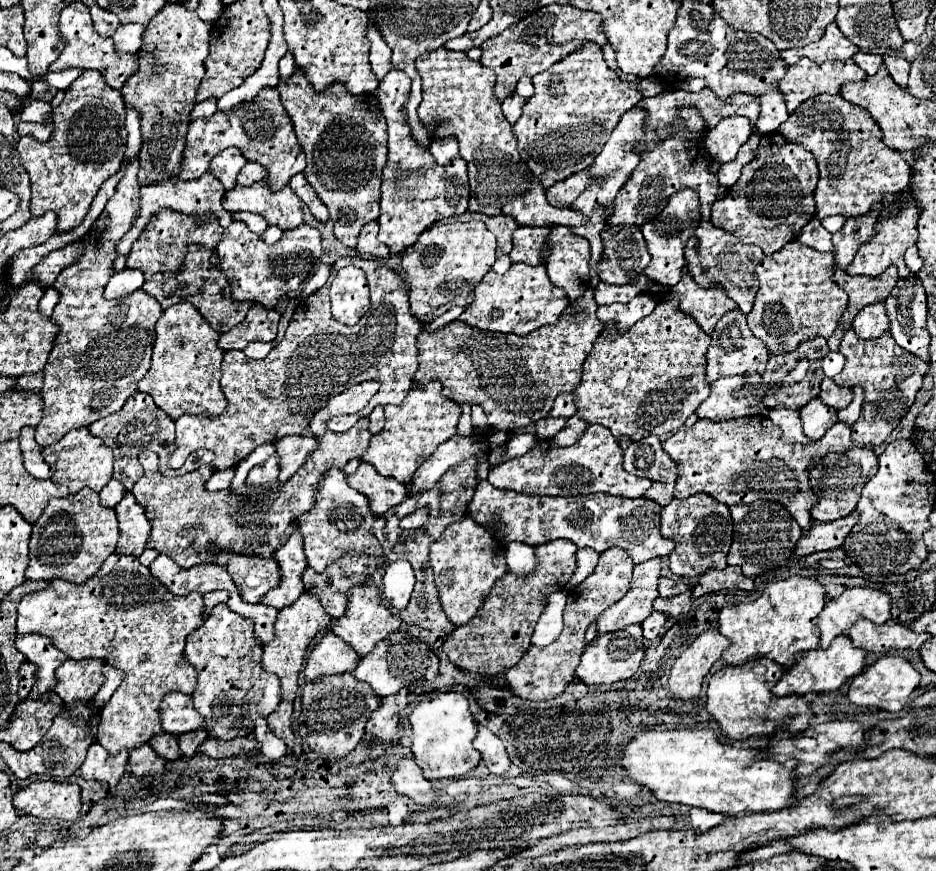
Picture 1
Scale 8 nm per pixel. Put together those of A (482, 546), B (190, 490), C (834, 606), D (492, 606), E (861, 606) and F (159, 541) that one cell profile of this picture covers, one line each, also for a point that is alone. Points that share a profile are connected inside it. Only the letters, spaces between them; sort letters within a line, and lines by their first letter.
A
B F
C E
D

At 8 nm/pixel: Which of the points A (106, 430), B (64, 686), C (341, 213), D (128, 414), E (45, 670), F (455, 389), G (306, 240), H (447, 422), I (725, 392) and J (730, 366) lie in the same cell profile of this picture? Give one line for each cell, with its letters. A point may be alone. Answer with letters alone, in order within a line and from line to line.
A D
B
C
E
F
G
H
I
J

